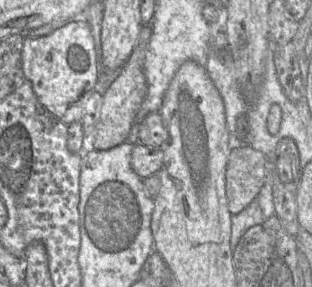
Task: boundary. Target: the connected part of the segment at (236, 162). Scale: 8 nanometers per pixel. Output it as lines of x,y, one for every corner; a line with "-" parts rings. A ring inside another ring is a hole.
250,146
234,147
226,165
226,197
231,215
243,211
257,198
266,174
265,155

